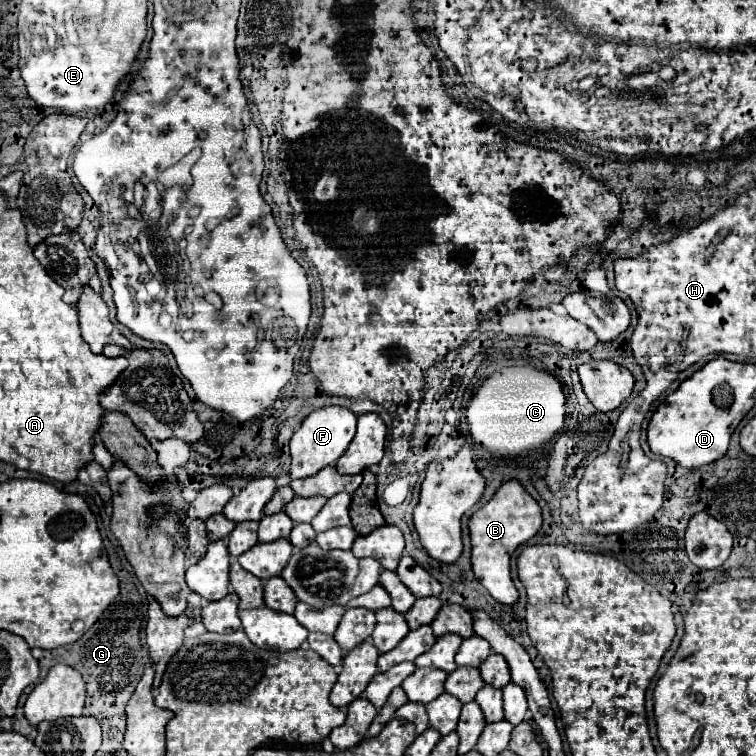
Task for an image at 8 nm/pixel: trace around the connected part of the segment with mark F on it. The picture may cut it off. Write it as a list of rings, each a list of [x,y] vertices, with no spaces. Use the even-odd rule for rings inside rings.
[[[333,405],[333,407],[321,407],[311,411],[303,419],[301,427],[295,431],[289,443],[291,445],[291,479],[311,477],[323,467],[335,465],[335,461],[345,453],[351,439],[355,437],[355,425],[357,425],[357,417],[345,407]]]

